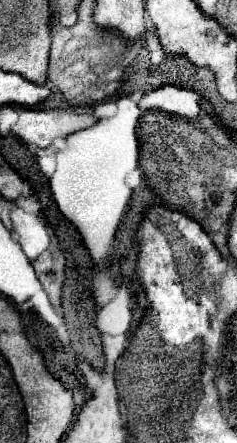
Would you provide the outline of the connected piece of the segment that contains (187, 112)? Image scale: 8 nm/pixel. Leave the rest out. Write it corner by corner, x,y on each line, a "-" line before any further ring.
164,86
152,92
146,92
138,100
140,108
158,108
168,114
174,114
184,120
196,120
200,116
200,106
198,106
198,94
192,90
176,88
176,86

